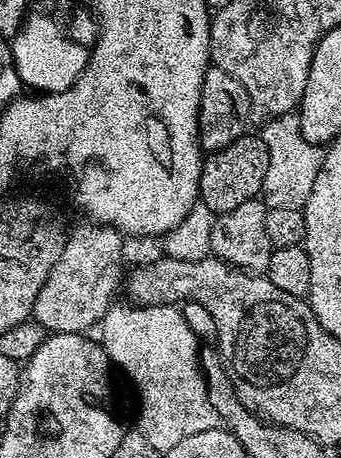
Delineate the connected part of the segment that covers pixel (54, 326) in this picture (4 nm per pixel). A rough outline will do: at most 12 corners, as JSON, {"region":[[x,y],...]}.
{"region":[[84,222],[35,300],[48,333],[100,323],[125,276],[122,233]]}

